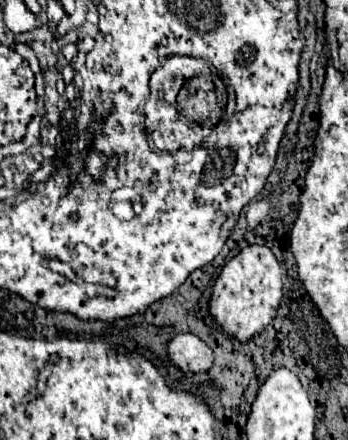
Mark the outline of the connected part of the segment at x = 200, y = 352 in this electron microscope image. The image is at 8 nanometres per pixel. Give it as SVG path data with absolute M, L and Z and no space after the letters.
M188 332L177 334L167 346L170 362L185 374L209 372L213 366L213 350L199 336Z

